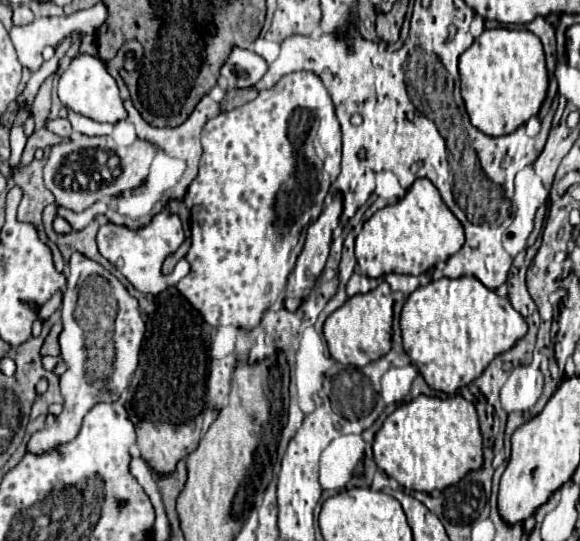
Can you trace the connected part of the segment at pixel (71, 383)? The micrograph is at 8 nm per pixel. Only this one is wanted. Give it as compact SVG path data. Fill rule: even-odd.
M73 253L67 271L67 291L63 293L61 305L63 331L59 335L61 353L57 357L43 357L45 369L53 369L59 361L67 363L67 371L61 375L61 395L65 399L63 413L55 417L53 429L35 433L29 441L27 451L43 453L59 443L75 439L79 433L85 413L101 401L117 401L127 389L129 377L137 369L137 357L145 333L145 323L137 299L121 285L121 281L105 271L99 263ZM87 377L93 377L89 379ZM101 379L101 381L99 381Z

